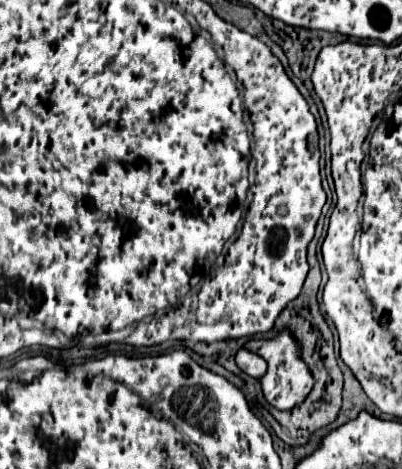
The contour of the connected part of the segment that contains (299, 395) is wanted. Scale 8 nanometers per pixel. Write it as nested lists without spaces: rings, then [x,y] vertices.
[[[282,330],[278,336],[270,338],[270,340],[248,342],[246,348],[256,352],[258,356],[262,356],[266,360],[266,364],[268,364],[264,376],[260,376],[262,394],[264,394],[268,404],[272,404],[278,410],[292,410],[294,406],[298,406],[298,404],[302,404],[306,400],[306,396],[310,394],[310,390],[314,386],[314,380],[312,380],[312,374],[310,374],[306,362],[300,356],[300,344],[292,336],[292,332]]]

